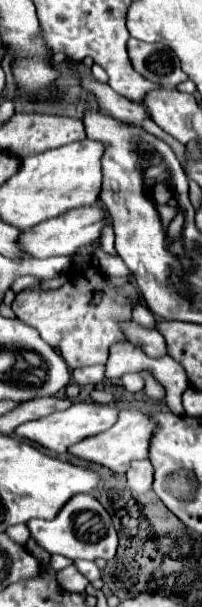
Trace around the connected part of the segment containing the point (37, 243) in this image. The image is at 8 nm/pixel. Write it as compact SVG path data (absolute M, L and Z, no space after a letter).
M85 206L79 210L69 210L67 214L59 218L51 218L47 222L41 222L39 226L33 226L31 230L23 230L17 244L25 254L31 258L51 258L51 256L71 256L77 248L93 244L103 228L103 218L107 216L105 210L97 206Z

